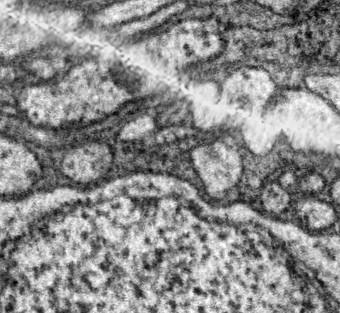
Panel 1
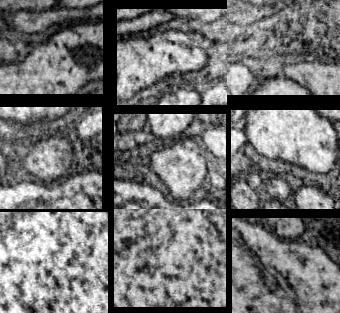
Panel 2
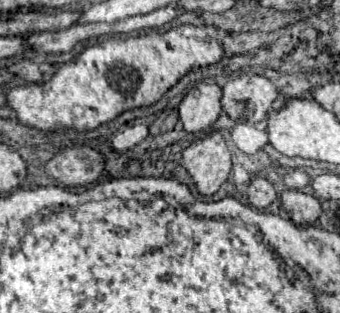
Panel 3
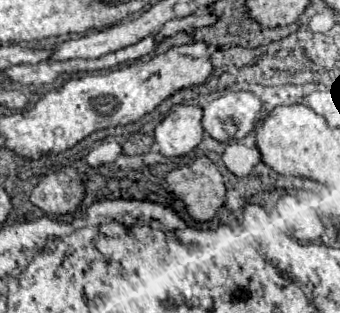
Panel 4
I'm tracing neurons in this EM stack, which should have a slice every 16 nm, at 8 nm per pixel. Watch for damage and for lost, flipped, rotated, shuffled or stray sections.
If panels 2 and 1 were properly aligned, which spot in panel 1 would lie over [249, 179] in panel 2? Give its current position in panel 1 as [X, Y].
[281, 179]

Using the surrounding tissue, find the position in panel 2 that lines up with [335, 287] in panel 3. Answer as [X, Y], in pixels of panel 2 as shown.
[316, 297]

